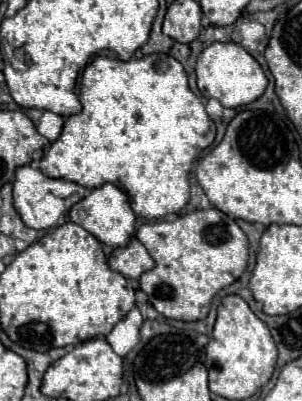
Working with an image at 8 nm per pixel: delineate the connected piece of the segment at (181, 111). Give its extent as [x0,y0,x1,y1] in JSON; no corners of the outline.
[41,54,215,220]

